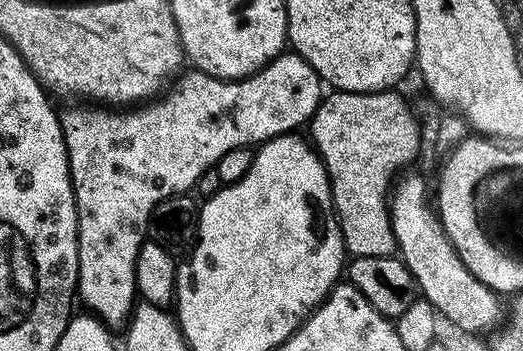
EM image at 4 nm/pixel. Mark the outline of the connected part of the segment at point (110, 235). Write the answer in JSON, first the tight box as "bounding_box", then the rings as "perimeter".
{"bounding_box":[60,50,324,326],"perimeter":[[[290,50],[281,56],[277,56],[265,68],[252,73],[245,80],[221,80],[208,75],[206,72],[186,70],[173,81],[169,90],[149,101],[145,106],[138,106],[133,110],[111,110],[106,106],[78,106],[82,108],[70,108],[66,113],[63,111],[60,116],[62,137],[66,143],[66,157],[70,163],[70,181],[74,187],[74,201],[78,211],[78,287],[76,292],[81,303],[83,300],[90,307],[87,309],[97,316],[103,324],[107,326],[115,326],[114,324],[125,325],[136,307],[136,301],[139,299],[138,287],[136,286],[136,258],[140,254],[140,246],[147,239],[148,229],[151,227],[156,206],[170,196],[189,193],[197,185],[198,179],[210,168],[215,167],[218,160],[224,158],[224,154],[228,154],[228,150],[236,150],[247,146],[261,146],[267,140],[293,133],[298,130],[301,124],[303,127],[310,117],[314,115],[323,95],[324,82],[318,77],[316,70],[303,56]]]}

